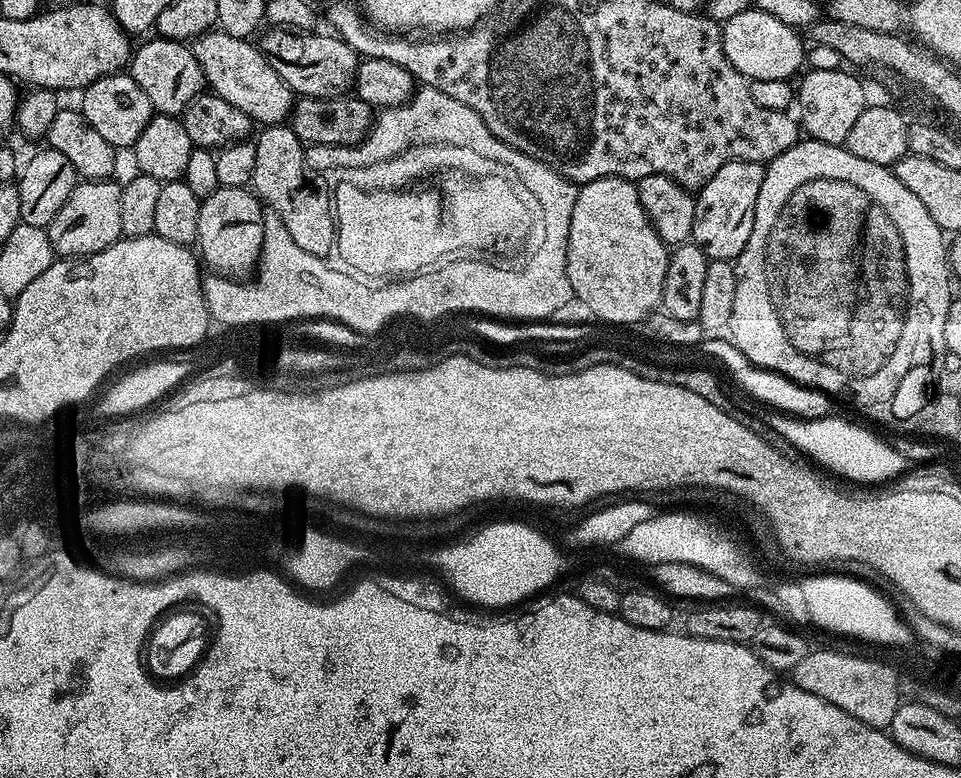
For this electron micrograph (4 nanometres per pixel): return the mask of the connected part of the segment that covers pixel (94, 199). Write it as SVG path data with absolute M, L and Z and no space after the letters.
M86 180L77 183L75 190L66 198L62 210L47 226L47 234L52 243L52 251L60 258L93 256L98 250L106 250L122 236L122 217L118 210L120 201L119 183L107 180Z

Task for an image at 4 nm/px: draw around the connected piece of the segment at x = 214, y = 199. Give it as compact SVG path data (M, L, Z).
M247 187L216 188L209 196L203 197L198 210L198 230L195 243L198 247L198 256L205 265L208 264L217 276L231 277L236 281L243 281L255 273L260 262L260 251L264 241L264 213L265 205L255 191Z

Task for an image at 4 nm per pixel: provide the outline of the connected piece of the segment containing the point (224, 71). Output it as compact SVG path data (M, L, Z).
M213 30L197 36L190 47L194 58L198 58L198 66L202 66L207 87L230 102L230 106L238 106L238 110L242 110L242 114L249 116L257 125L282 124L291 117L294 103L292 89L251 39L239 40Z

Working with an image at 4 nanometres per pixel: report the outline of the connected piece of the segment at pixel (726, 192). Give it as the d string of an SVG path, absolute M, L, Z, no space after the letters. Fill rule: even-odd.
M726 162L726 166L722 166L722 170L718 170L718 174L698 190L691 243L697 244L709 260L735 261L742 254L746 242L750 242L764 170L765 165L758 162Z

